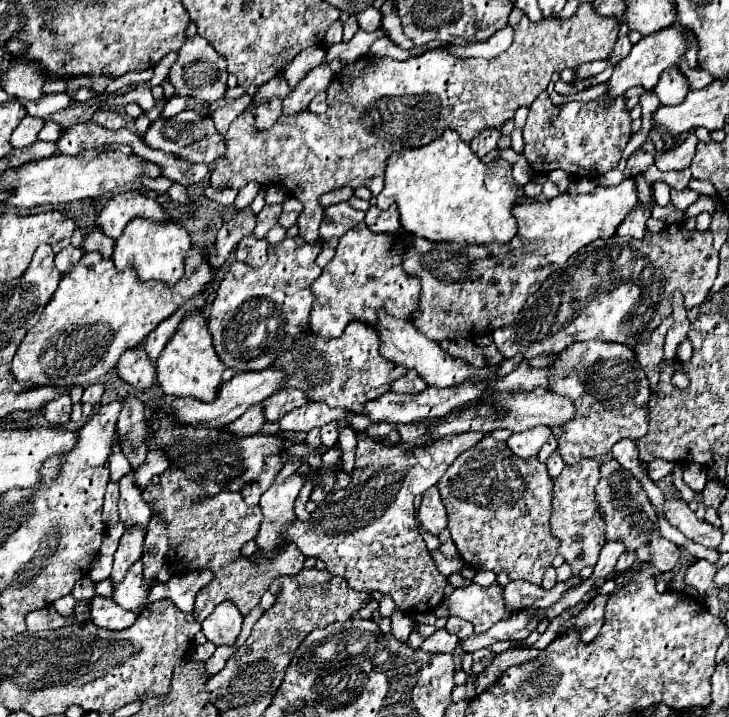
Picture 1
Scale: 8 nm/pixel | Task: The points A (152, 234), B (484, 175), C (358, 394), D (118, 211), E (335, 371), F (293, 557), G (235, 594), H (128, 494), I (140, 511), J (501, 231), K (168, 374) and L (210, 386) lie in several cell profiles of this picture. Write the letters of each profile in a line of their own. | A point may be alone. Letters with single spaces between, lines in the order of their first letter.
A
B J
C E
D
F G
H I
K L

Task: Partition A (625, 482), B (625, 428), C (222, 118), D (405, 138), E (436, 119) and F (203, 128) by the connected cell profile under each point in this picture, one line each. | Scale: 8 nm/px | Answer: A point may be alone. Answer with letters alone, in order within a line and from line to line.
A
B
C
D E
F

